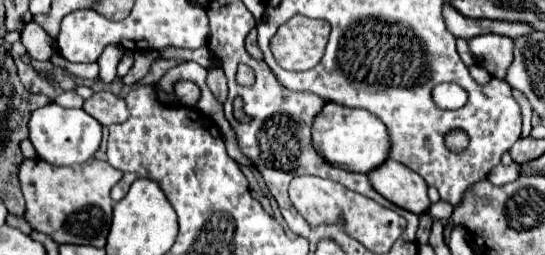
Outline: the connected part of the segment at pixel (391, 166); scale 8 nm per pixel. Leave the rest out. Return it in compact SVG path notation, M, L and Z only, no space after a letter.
M388 159L382 169L374 169L368 177L372 187L394 205L416 215L428 213L432 205L426 193L428 185L424 185L424 179L418 173L412 173L406 165Z

